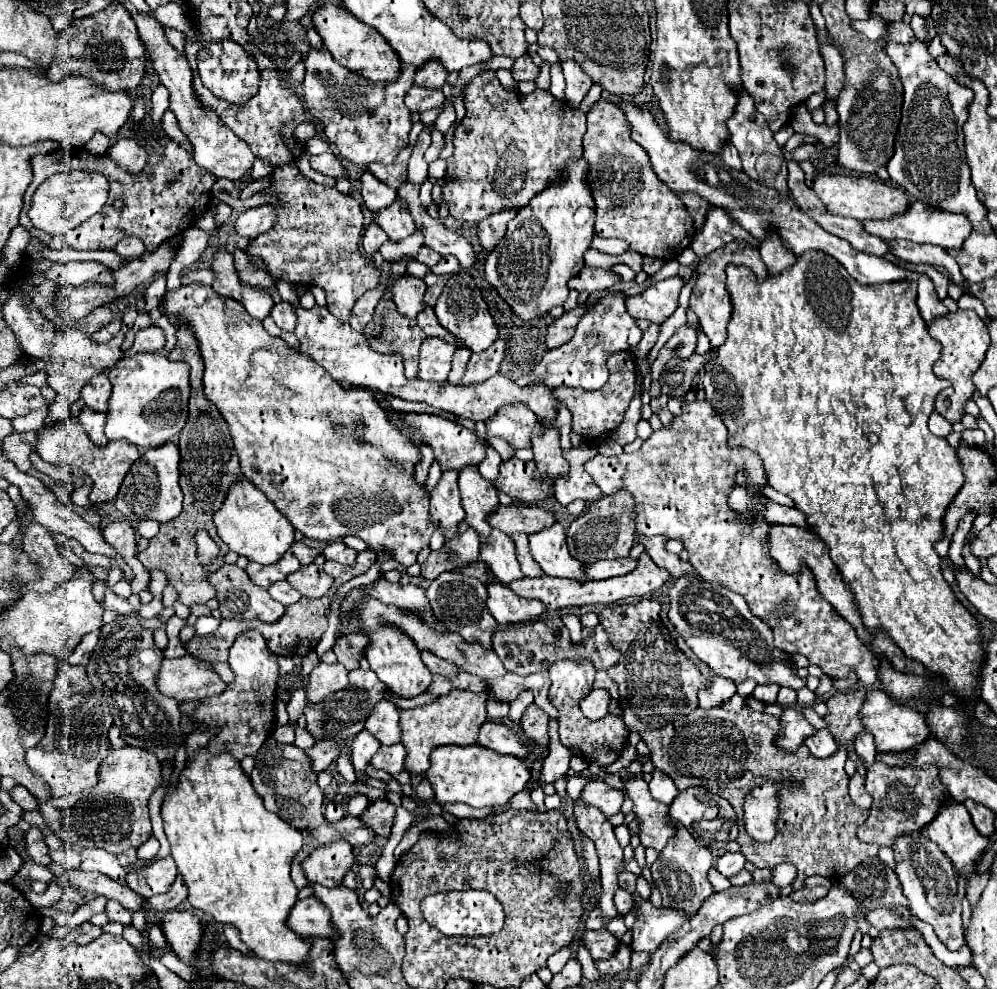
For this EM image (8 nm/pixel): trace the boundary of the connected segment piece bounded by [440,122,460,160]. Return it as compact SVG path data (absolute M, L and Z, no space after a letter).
M454 122L453 125L450 127L446 134L446 146L440 154L440 158L447 160L453 153L454 146L453 146L453 136L456 128L459 126L460 122Z

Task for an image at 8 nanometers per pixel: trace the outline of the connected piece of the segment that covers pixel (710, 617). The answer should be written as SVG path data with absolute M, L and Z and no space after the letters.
M700 576L696 580L670 580L668 584L668 618L686 640L688 648L716 674L722 674L736 684L756 680L758 684L778 684L794 690L806 684L806 680L796 676L796 668L786 660L786 654L774 646L772 628L750 612L740 594L722 584L706 582Z

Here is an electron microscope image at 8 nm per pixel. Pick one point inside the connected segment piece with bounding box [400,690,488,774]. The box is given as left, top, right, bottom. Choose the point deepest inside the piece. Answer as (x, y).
(455, 718)

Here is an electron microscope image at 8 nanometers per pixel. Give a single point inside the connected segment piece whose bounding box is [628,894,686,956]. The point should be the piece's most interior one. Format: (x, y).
(653, 925)

